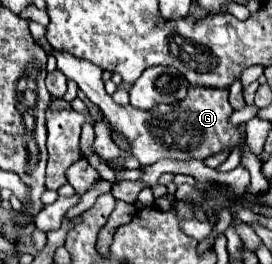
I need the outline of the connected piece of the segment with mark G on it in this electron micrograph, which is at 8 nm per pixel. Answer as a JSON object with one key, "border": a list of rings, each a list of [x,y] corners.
{"border":[[[51,49],[51,55],[57,59],[57,69],[65,73],[69,79],[73,79],[79,89],[85,93],[85,97],[95,103],[101,113],[113,123],[117,131],[121,131],[129,143],[131,143],[131,155],[141,161],[143,167],[153,165],[161,159],[199,159],[205,161],[207,157],[213,157],[221,151],[233,151],[243,143],[243,131],[237,125],[229,123],[229,117],[233,113],[233,107],[229,105],[229,89],[211,89],[211,87],[199,87],[189,85],[187,97],[173,103],[173,105],[155,105],[149,111],[137,109],[133,105],[117,105],[111,95],[105,91],[105,83],[101,79],[101,69],[95,67],[89,61],[77,59],[71,53],[63,49]]]}

